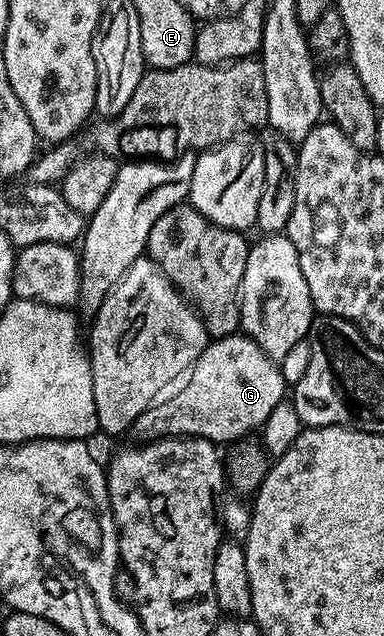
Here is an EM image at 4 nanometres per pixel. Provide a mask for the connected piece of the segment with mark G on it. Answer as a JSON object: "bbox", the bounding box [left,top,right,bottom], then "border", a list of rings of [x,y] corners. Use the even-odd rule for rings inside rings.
{"bbox":[130,334,286,446],"border":[[[243,334],[222,336],[208,343],[180,386],[169,400],[161,399],[138,414],[130,429],[137,441],[200,436],[217,446],[231,445],[247,437],[244,436],[247,432],[255,433],[270,418],[271,411],[286,398],[286,385],[277,361],[271,360]]]}

